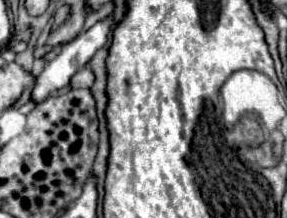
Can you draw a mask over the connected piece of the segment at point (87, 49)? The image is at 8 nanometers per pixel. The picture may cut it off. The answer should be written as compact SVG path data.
M109 18L99 20L93 28L79 34L73 42L65 44L61 54L57 58L53 58L43 68L43 72L37 76L35 86L33 86L33 100L41 102L51 92L55 92L59 88L67 88L71 76L79 70L79 66L83 68L93 58L93 54L107 44L109 28L111 28Z

